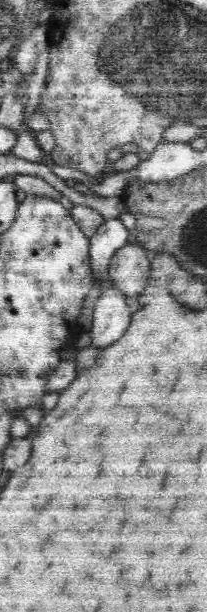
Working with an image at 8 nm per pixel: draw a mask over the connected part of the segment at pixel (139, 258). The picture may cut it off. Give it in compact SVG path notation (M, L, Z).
M128 243L115 252L109 264L110 287L127 298L140 295L151 276L151 254L140 245Z

